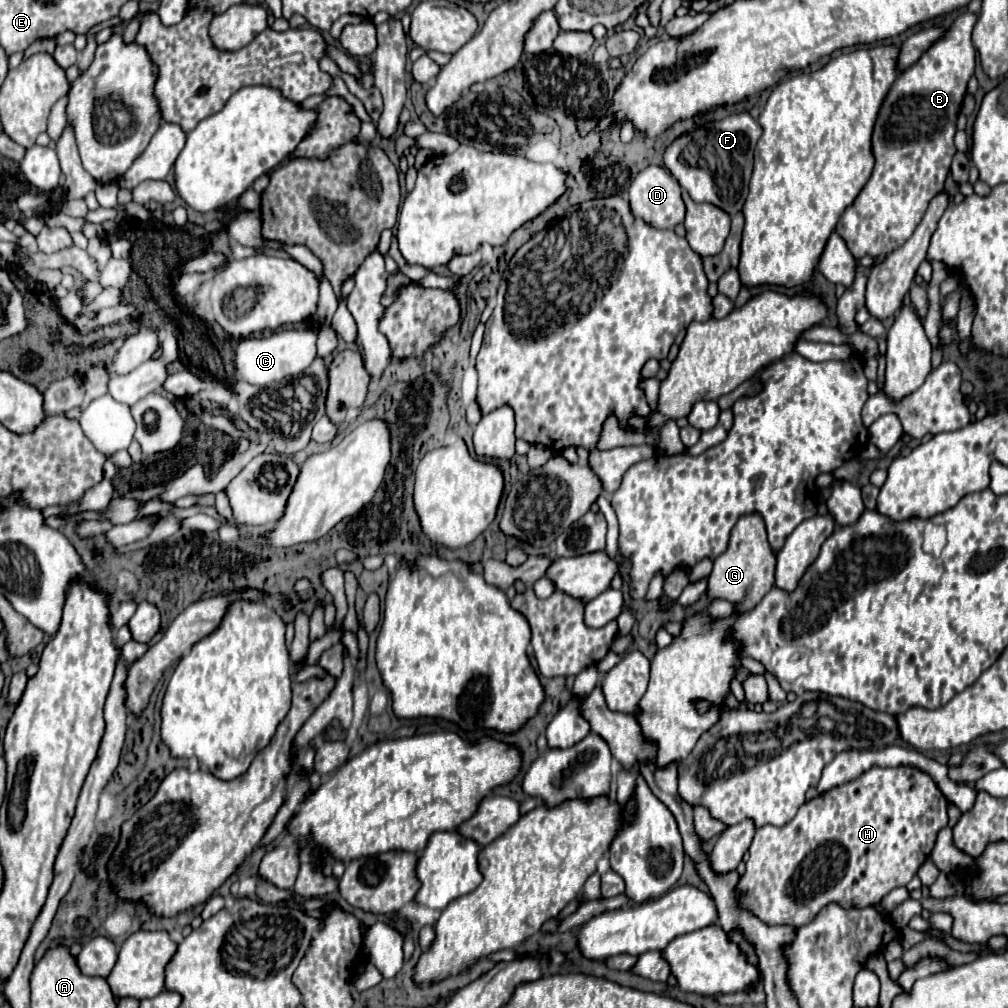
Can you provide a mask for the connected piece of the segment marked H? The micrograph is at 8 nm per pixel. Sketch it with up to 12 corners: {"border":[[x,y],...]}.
{"border":[[874,766],[762,826],[738,882],[766,924],[906,886],[948,824]]}

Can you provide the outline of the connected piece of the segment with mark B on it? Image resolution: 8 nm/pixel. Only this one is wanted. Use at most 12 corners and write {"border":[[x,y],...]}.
{"border":[[976,14],[896,78],[836,226],[880,262],[944,188]]}

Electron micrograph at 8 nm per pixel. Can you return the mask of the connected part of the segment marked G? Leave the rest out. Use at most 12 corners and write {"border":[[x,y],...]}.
{"border":[[764,518],[736,522],[708,594],[748,612],[774,586]]}

